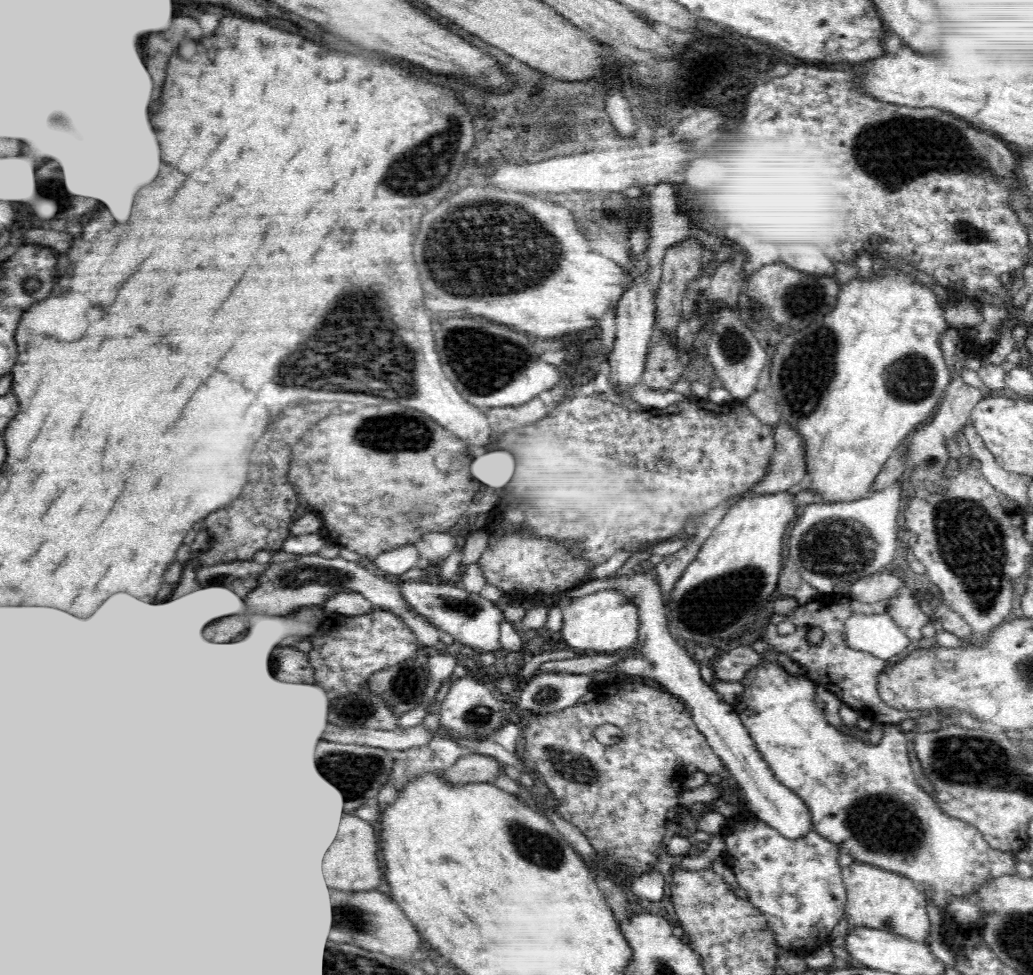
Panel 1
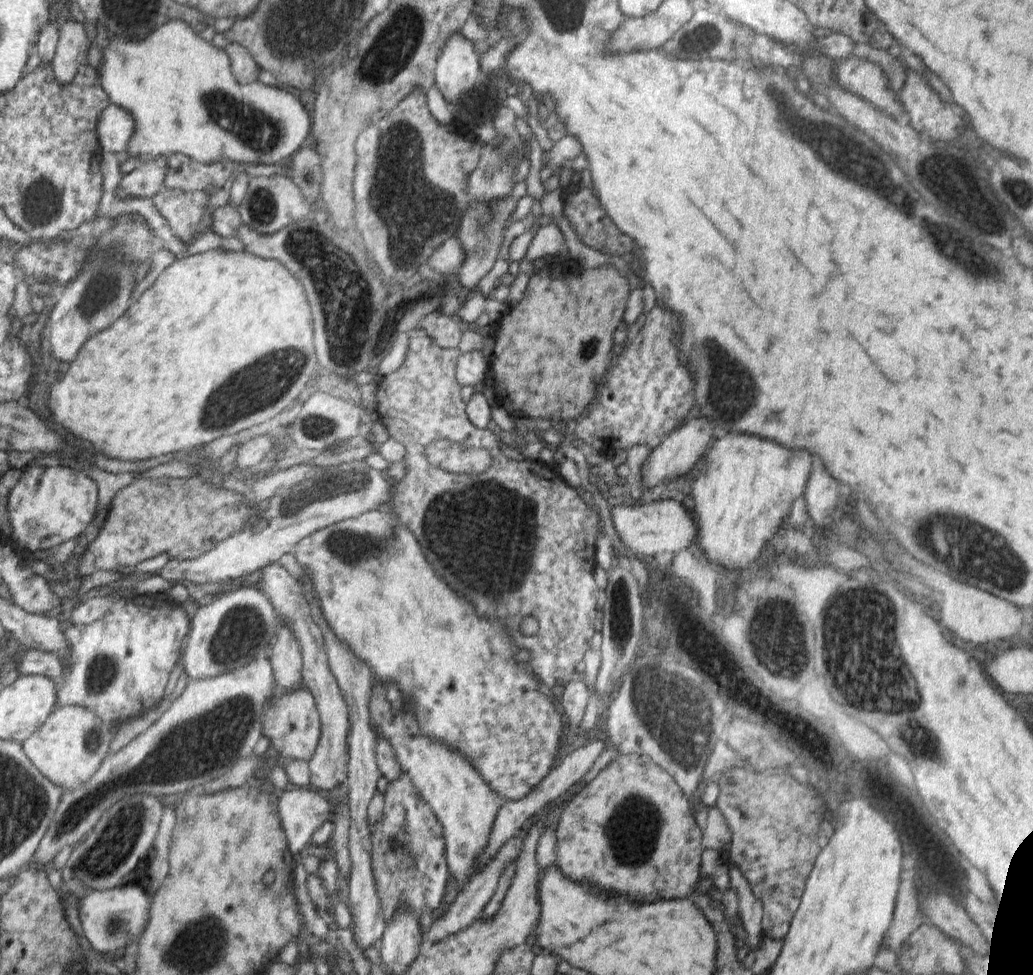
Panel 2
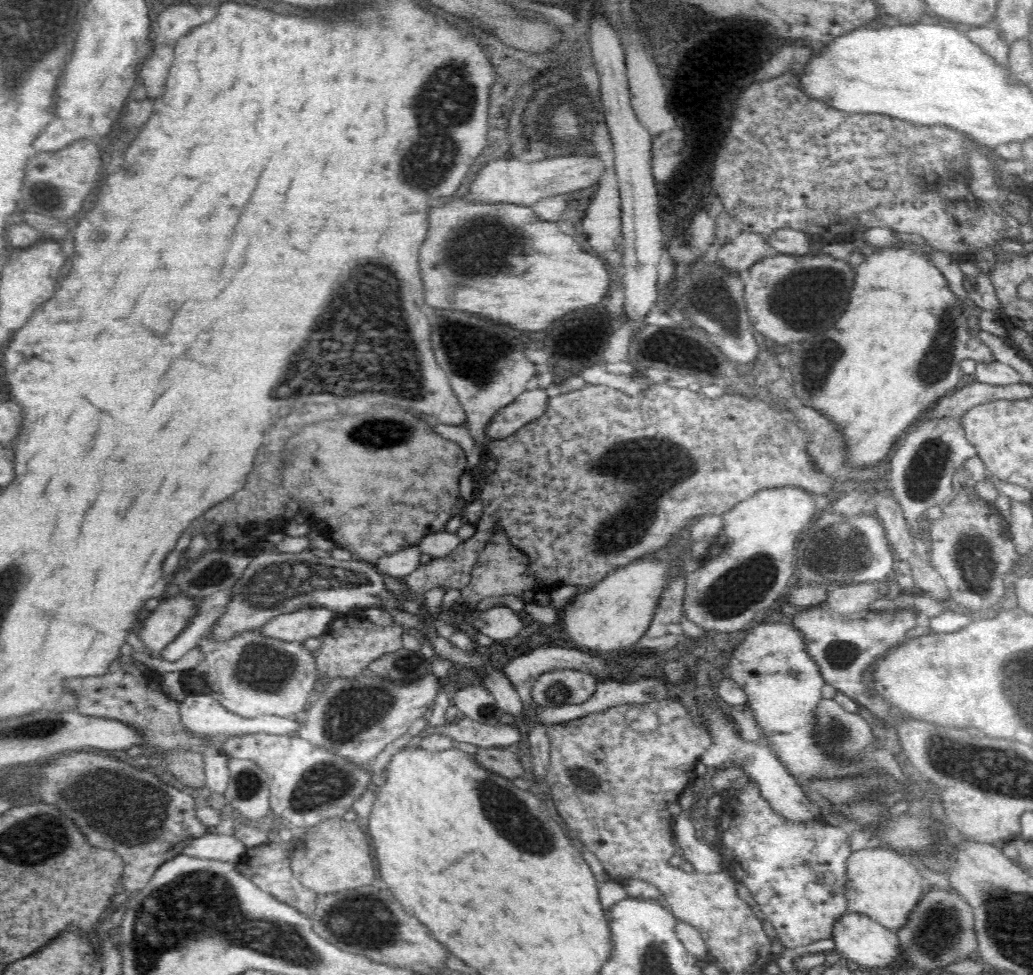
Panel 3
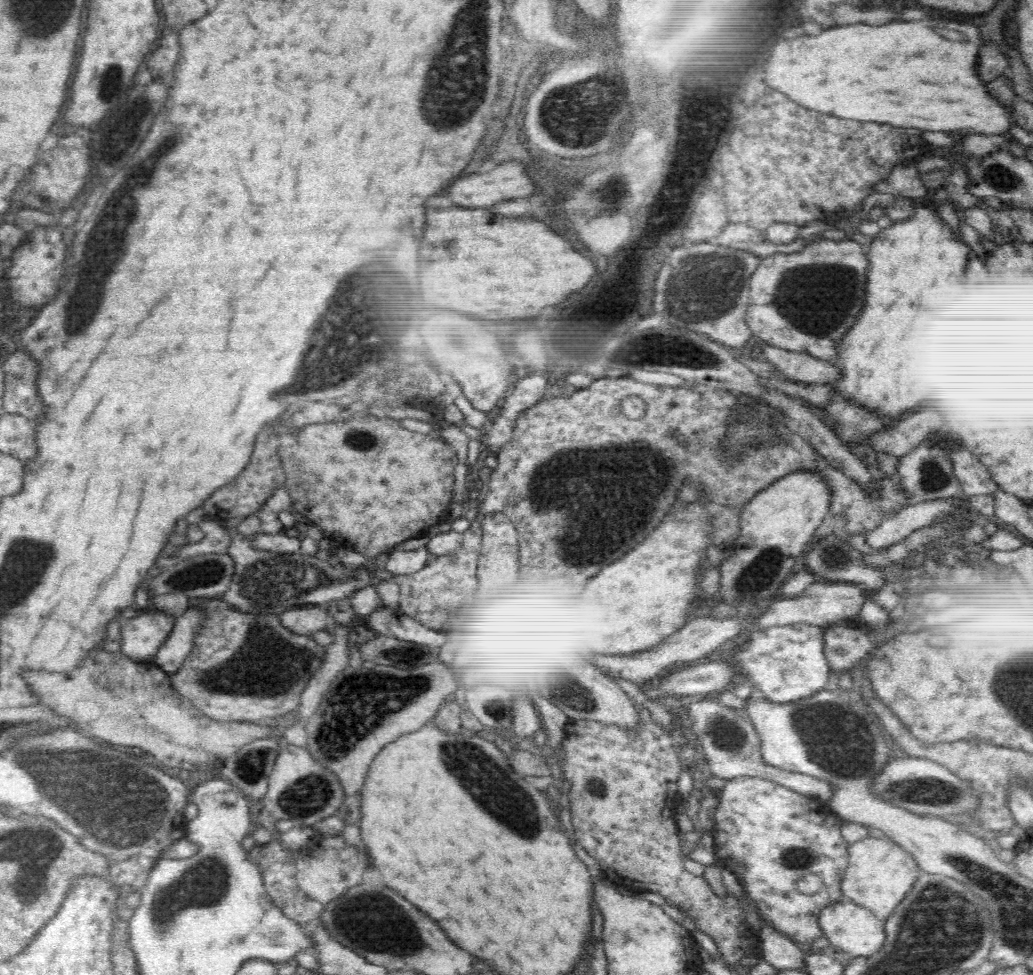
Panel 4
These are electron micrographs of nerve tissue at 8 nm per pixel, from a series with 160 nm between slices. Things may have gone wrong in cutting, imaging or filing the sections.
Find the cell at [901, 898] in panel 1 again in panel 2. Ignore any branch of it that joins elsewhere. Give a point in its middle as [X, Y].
[71, 744]

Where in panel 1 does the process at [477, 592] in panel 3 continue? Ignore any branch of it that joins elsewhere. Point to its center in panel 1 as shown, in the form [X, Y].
[524, 567]

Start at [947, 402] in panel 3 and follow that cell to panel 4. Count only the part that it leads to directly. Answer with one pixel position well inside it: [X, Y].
[900, 441]

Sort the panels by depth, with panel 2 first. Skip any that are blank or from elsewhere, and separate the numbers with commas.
2, 4, 3, 1

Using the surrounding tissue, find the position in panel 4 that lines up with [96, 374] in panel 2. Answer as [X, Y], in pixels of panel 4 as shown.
[502, 923]

